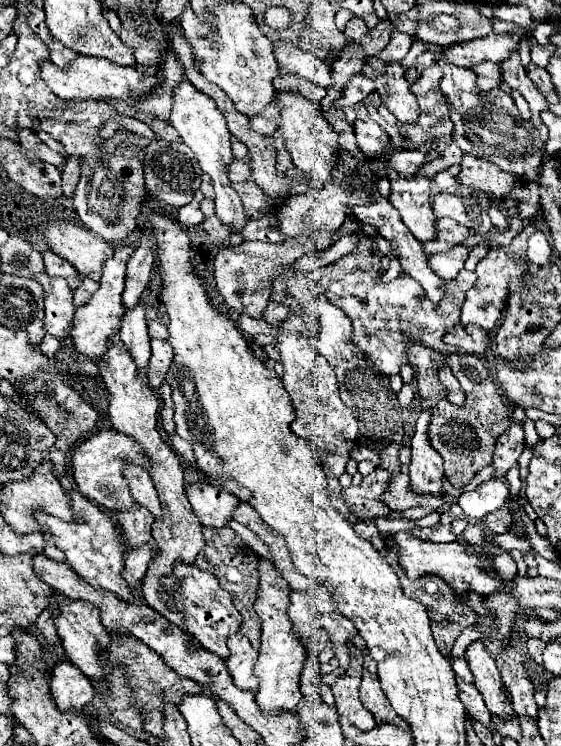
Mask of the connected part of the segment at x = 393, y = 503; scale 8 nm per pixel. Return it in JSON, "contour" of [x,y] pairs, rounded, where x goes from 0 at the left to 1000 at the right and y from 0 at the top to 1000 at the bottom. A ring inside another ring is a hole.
{"contour":[[[702,635],[699,638],[699,654],[692,654],[684,673],[699,681],[699,684],[724,684],[724,681],[738,681],[738,678],[756,678],[756,681],[791,681],[795,670],[788,662],[749,662],[749,660],[734,660],[731,654],[731,643],[724,635]]]}

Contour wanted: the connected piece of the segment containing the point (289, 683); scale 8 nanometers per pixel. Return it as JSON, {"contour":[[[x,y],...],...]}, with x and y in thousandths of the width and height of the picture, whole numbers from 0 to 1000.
{"contour":[[[463,751],[463,788],[460,802],[453,807],[453,818],[467,831],[467,855],[463,855],[463,882],[456,890],[456,903],[463,906],[463,922],[456,928],[456,944],[471,957],[499,957],[499,954],[524,954],[528,944],[535,941],[535,917],[531,906],[538,890],[545,885],[538,863],[520,853],[520,834],[510,823],[517,804],[517,786],[513,780],[492,767],[488,756],[478,751]]]}

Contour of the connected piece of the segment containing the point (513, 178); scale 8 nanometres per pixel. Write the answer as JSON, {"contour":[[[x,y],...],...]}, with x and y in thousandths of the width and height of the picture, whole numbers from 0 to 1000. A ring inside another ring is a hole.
{"contour":[[[827,206],[827,212],[824,212],[824,228],[820,228],[816,239],[827,249],[870,257],[884,268],[902,265],[913,257],[913,252],[927,244],[927,239],[920,233],[898,231],[884,220],[863,214],[863,212],[841,212],[834,206]]]}

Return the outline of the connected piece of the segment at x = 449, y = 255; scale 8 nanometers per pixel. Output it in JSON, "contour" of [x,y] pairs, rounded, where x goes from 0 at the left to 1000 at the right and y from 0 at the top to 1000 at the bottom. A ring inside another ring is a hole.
{"contour":[[[816,327],[806,335],[791,338],[791,340],[774,340],[763,346],[763,351],[770,354],[770,362],[781,365],[784,373],[791,375],[809,375],[816,370],[816,365],[827,359],[827,351],[834,346],[834,330]]]}

